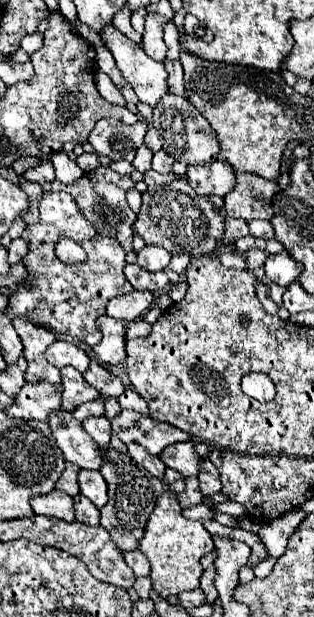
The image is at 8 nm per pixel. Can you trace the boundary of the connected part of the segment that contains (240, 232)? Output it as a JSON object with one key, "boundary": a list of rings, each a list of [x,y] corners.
{"boundary":[[[226,217],[226,231],[222,235],[222,247],[232,245],[240,237],[246,237],[246,235],[248,235],[248,223],[246,221],[238,221],[234,217]]]}

